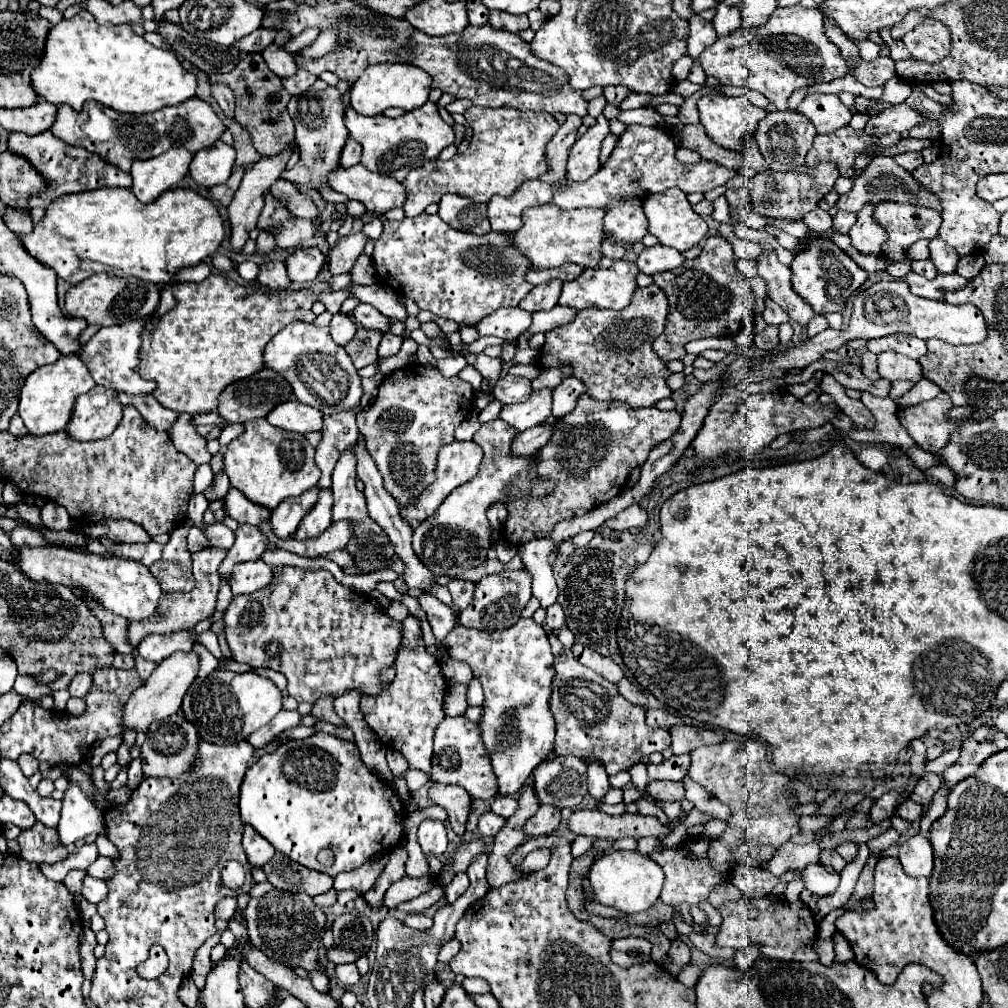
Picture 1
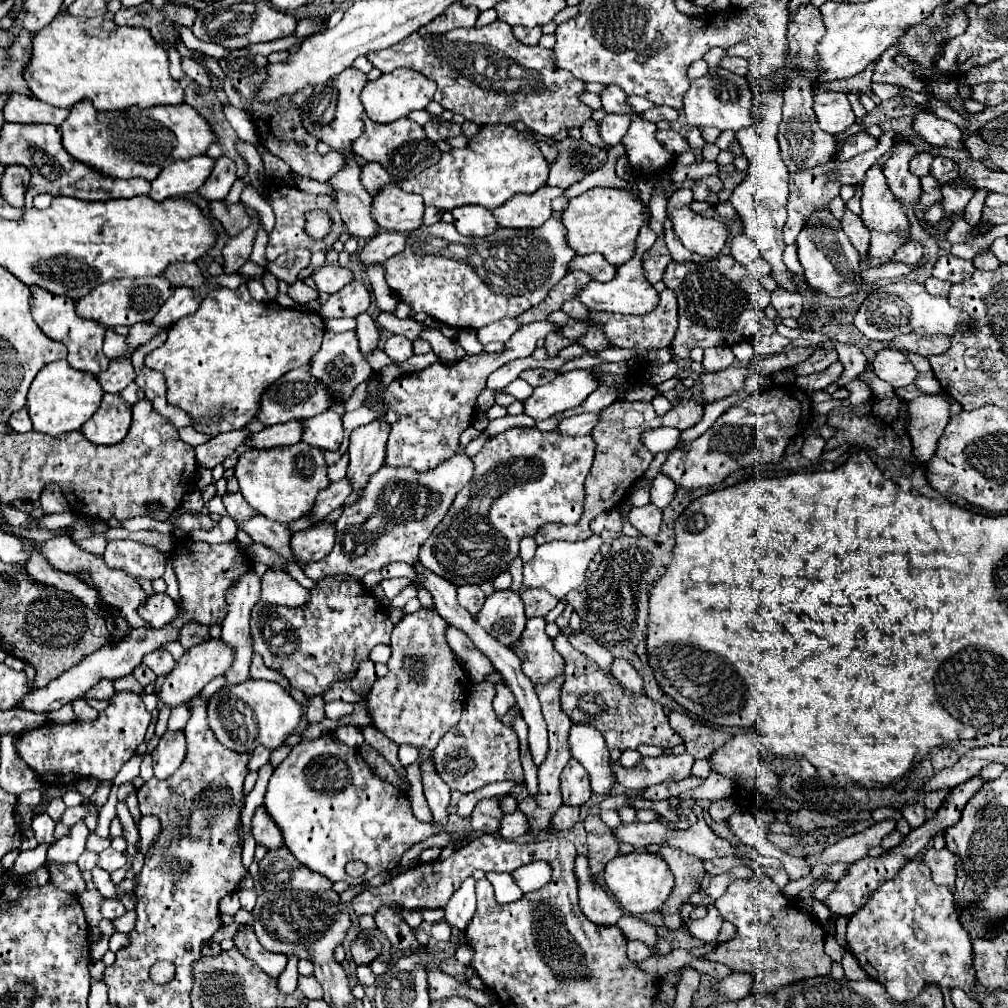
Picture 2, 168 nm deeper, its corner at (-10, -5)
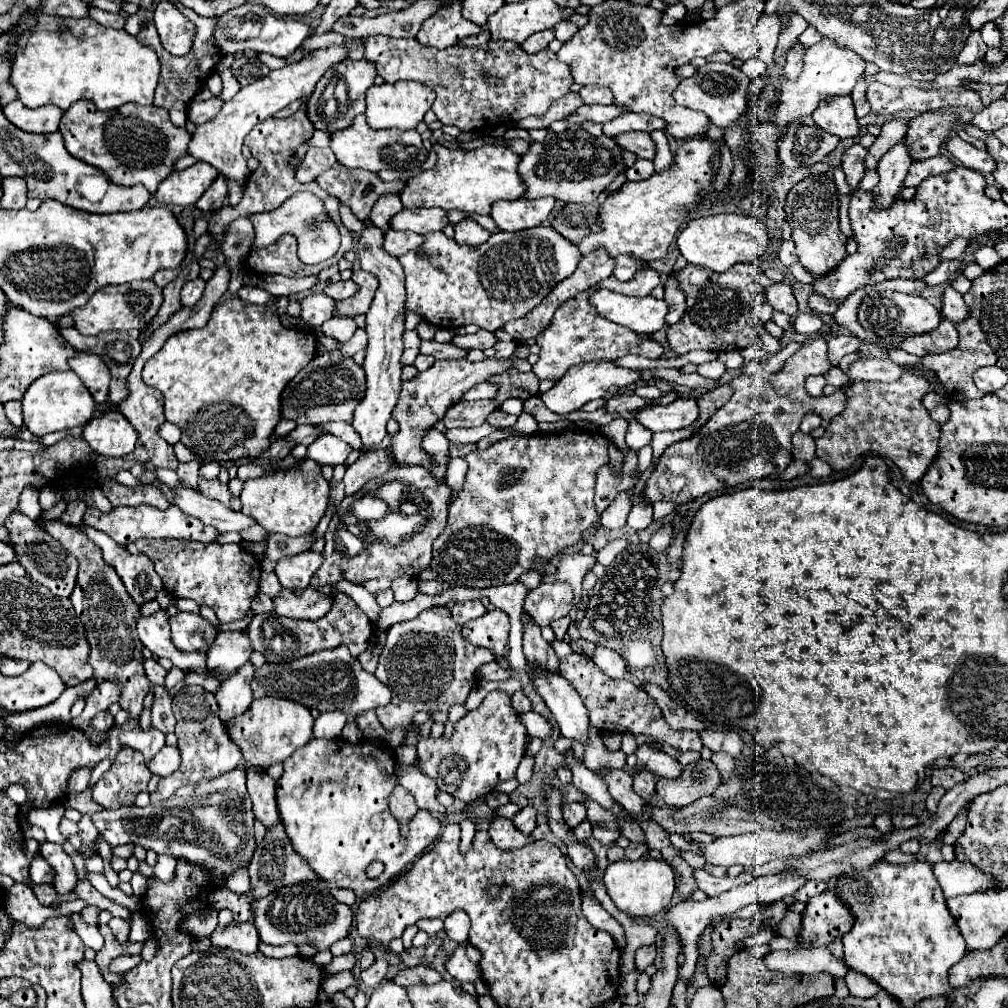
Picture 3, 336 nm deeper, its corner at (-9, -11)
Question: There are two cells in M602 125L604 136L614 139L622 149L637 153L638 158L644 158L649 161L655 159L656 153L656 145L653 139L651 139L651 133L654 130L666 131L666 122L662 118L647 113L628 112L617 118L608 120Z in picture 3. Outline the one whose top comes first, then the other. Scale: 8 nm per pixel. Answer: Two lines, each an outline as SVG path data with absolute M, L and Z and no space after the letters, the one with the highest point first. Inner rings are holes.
M628 112L608 120L602 125L604 136L612 139L631 131L645 131L649 133L653 133L654 130L666 131L666 122L662 118L647 113Z
M631 131L616 136L614 140L622 149L637 153L638 158L644 158L649 161L655 159L656 145L649 132Z

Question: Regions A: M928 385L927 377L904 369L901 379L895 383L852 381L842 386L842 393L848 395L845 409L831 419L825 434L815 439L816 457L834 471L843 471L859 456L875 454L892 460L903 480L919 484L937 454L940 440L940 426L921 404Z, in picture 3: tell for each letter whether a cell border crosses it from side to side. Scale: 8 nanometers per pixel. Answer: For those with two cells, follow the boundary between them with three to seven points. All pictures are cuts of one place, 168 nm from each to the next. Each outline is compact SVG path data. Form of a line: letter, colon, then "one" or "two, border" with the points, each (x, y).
A: one

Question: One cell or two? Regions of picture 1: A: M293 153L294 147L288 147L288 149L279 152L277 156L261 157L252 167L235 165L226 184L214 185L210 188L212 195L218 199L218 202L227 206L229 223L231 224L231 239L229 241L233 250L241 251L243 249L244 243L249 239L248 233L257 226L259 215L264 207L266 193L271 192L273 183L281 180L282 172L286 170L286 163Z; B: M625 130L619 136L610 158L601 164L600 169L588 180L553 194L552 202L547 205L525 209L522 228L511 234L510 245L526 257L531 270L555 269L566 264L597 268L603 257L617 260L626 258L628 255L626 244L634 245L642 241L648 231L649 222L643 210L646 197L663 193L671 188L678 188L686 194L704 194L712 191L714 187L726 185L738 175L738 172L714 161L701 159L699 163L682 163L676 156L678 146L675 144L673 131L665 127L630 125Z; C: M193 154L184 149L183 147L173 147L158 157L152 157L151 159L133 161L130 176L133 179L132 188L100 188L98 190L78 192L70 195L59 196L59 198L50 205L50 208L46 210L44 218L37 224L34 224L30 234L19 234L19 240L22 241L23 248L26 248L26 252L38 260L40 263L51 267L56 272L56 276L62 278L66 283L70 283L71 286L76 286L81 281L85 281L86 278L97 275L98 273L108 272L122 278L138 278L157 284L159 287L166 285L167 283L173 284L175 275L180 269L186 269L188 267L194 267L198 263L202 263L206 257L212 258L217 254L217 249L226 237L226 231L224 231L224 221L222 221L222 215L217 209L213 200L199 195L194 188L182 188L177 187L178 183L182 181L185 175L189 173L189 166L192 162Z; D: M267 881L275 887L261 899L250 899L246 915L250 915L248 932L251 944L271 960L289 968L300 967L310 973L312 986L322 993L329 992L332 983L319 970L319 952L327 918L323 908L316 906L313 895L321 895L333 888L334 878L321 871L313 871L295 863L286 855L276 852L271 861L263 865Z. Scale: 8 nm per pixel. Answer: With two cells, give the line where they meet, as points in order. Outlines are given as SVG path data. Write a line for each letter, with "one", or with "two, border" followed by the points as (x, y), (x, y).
A: two, border (247, 168), (243, 172), (243, 177), (227, 205)
B: two, border (551, 203), (562, 209), (594, 207), (604, 212), (600, 239), (600, 252), (603, 256)
C: two, border (177, 187), (165, 190), (150, 202), (142, 202), (132, 192), (132, 188)
D: two, border (275, 889), (305, 892), (311, 896)

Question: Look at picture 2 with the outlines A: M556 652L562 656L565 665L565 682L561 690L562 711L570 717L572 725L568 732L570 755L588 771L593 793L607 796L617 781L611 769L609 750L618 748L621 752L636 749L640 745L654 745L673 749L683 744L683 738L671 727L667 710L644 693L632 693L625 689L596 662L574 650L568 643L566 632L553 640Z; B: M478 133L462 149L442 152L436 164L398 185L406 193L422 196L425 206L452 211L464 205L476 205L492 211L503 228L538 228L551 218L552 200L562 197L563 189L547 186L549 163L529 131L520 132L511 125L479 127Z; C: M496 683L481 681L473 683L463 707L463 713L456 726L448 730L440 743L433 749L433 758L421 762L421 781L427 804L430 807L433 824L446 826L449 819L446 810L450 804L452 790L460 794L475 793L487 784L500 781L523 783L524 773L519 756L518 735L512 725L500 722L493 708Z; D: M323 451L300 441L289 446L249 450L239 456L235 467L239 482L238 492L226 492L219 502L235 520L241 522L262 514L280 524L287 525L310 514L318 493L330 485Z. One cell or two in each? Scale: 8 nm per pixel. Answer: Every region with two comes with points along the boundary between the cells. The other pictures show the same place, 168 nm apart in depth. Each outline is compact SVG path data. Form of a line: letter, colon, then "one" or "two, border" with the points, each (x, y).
A: two, border (572, 723), (588, 721), (600, 732), (609, 749)
B: two, border (545, 185), (541, 185), (531, 193), (516, 193), (492, 211)
C: two, border (432, 758), (437, 775), (450, 791)
D: two, border (238, 491), (245, 501), (258, 513)

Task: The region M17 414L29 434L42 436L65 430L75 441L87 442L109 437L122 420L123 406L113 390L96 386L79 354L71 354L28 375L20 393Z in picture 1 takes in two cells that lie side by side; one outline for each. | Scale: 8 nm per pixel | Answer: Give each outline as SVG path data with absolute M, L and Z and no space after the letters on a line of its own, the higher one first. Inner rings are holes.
M79 354L61 356L55 363L38 367L30 373L20 393L17 414L26 425L29 434L42 436L63 431L70 420L77 397L88 393L96 383Z
M95 386L75 401L65 431L75 441L109 437L123 417L123 406L113 390Z

